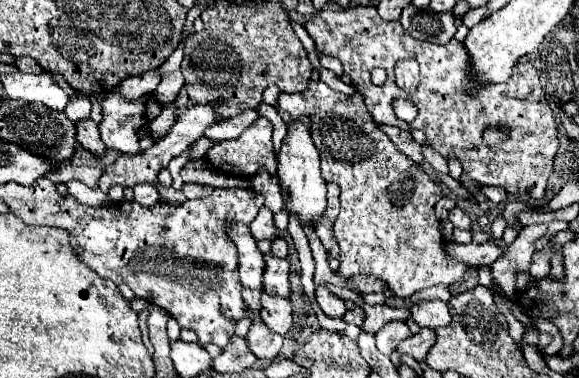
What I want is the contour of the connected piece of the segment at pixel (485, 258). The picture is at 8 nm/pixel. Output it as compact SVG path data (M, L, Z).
M493 240L477 244L447 244L447 254L455 260L463 260L469 266L475 264L483 264L483 266L491 266L497 258L501 258L505 254L505 250L501 246L497 246Z

